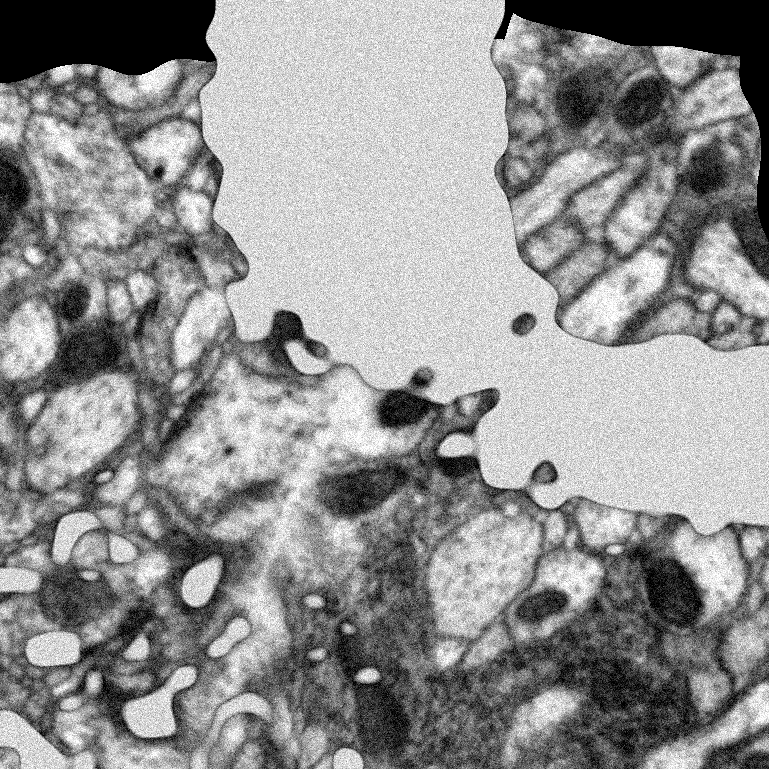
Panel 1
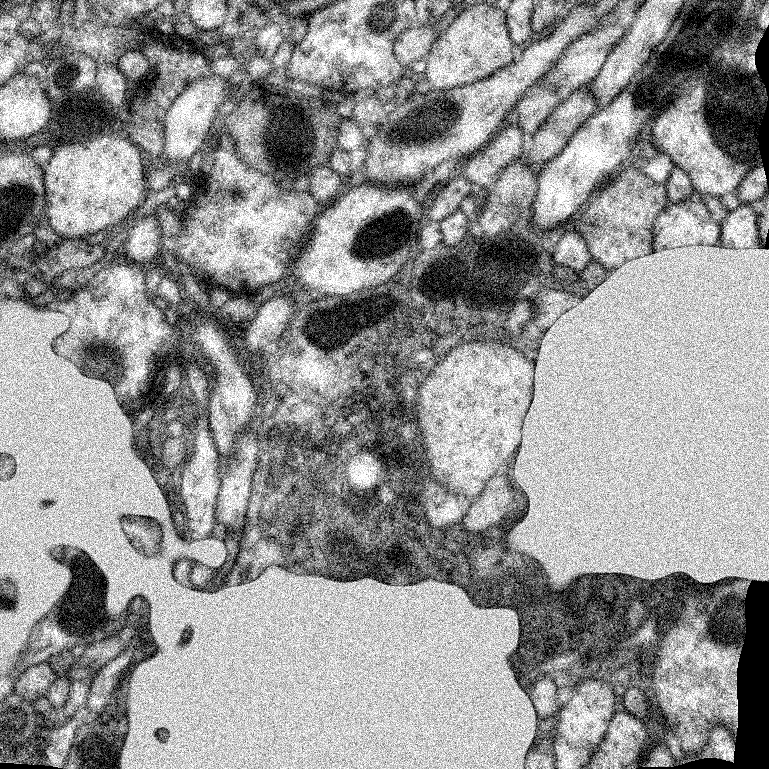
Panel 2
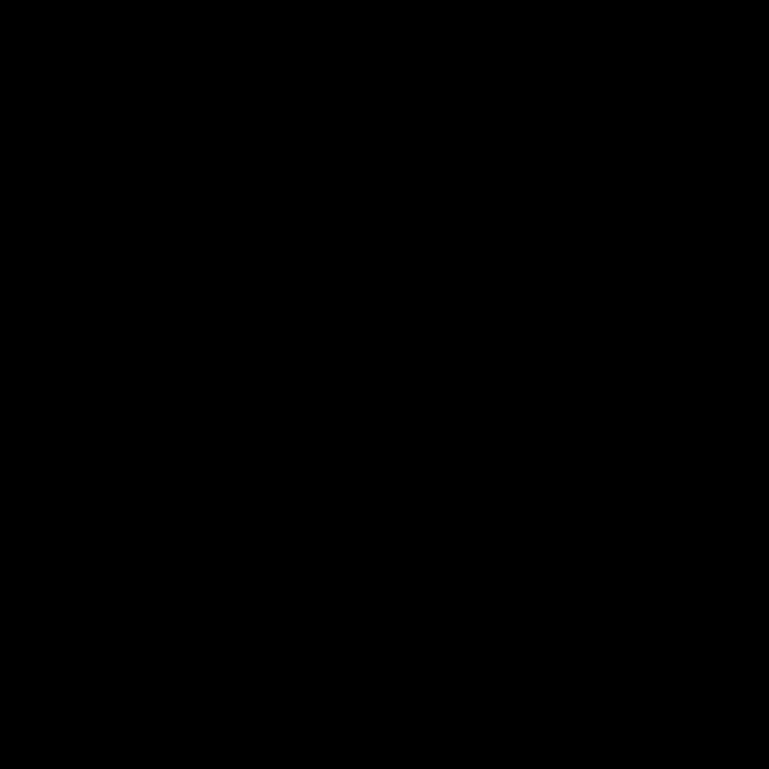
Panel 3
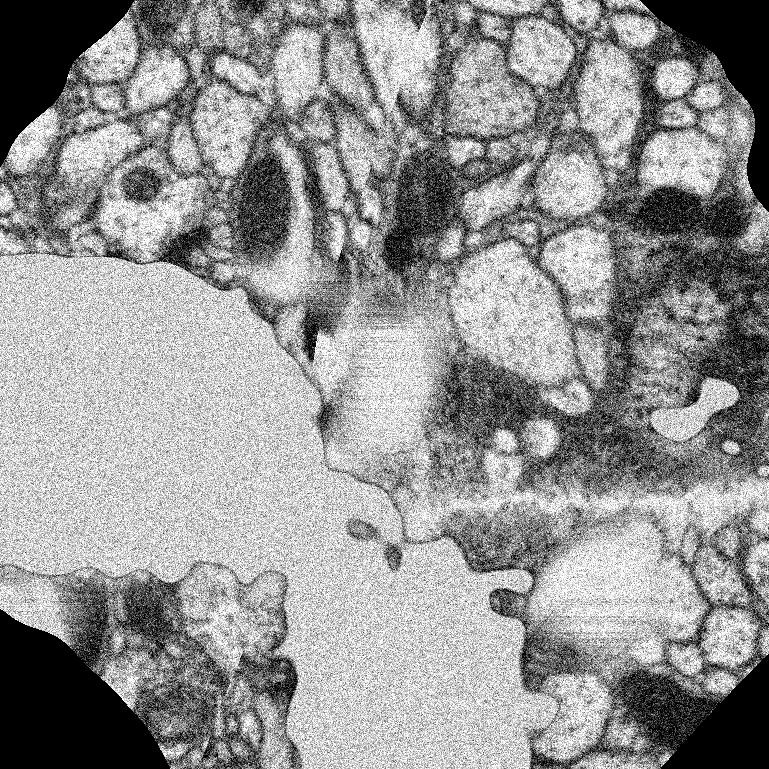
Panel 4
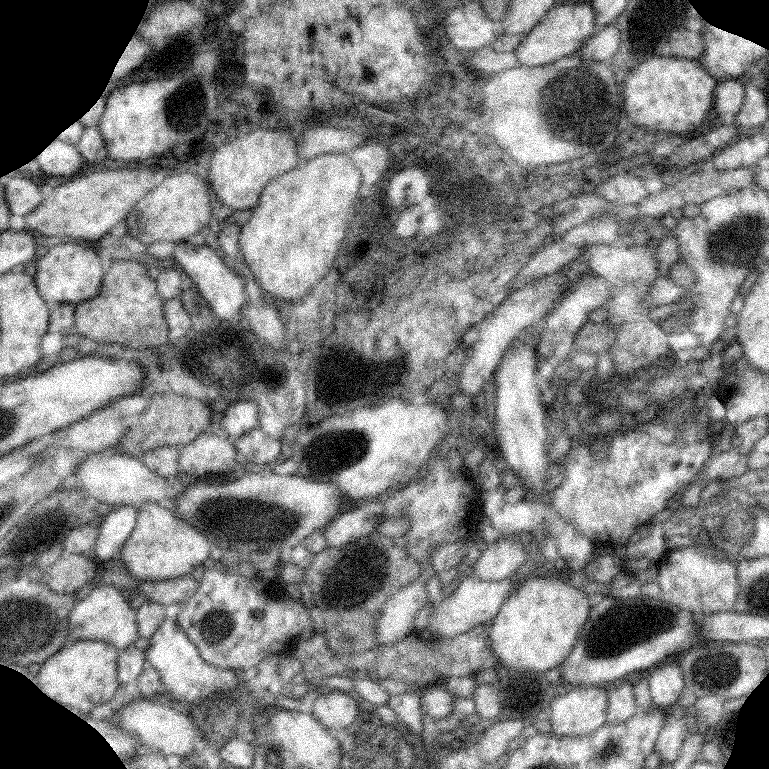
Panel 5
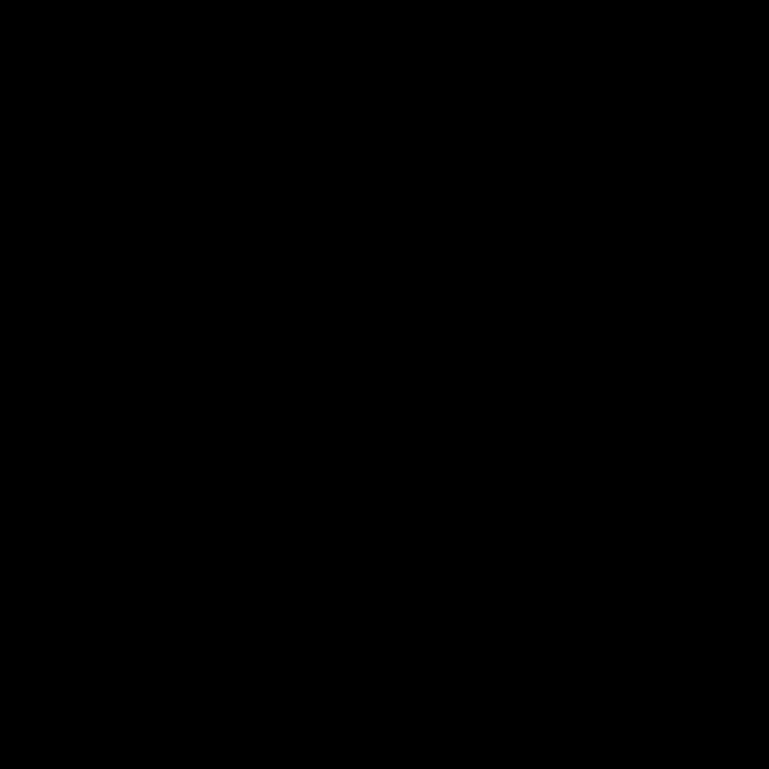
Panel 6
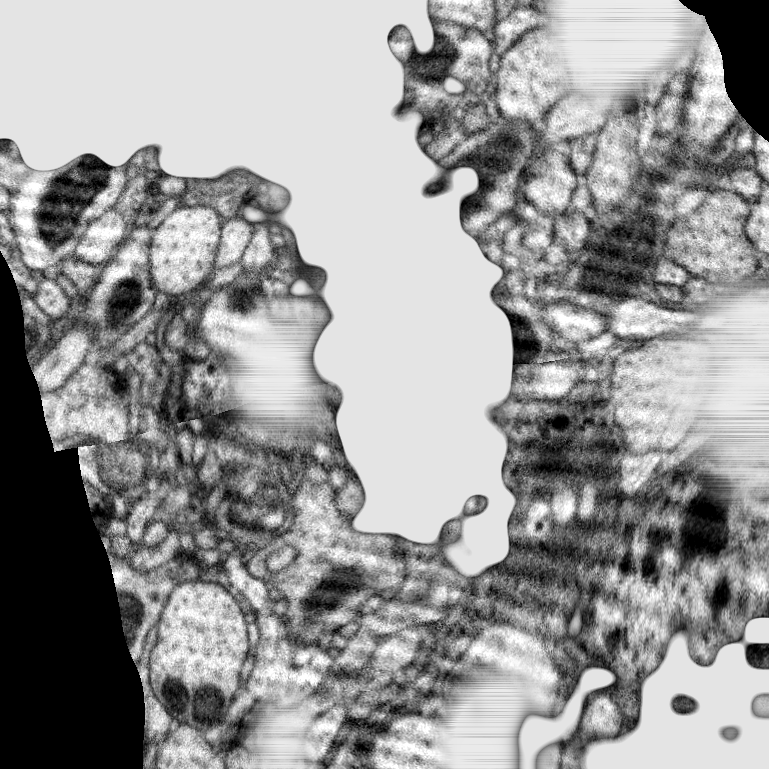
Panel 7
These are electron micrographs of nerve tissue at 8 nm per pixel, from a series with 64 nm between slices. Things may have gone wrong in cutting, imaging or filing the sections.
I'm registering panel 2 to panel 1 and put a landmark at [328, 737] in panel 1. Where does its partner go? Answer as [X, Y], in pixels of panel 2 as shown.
[287, 551]

